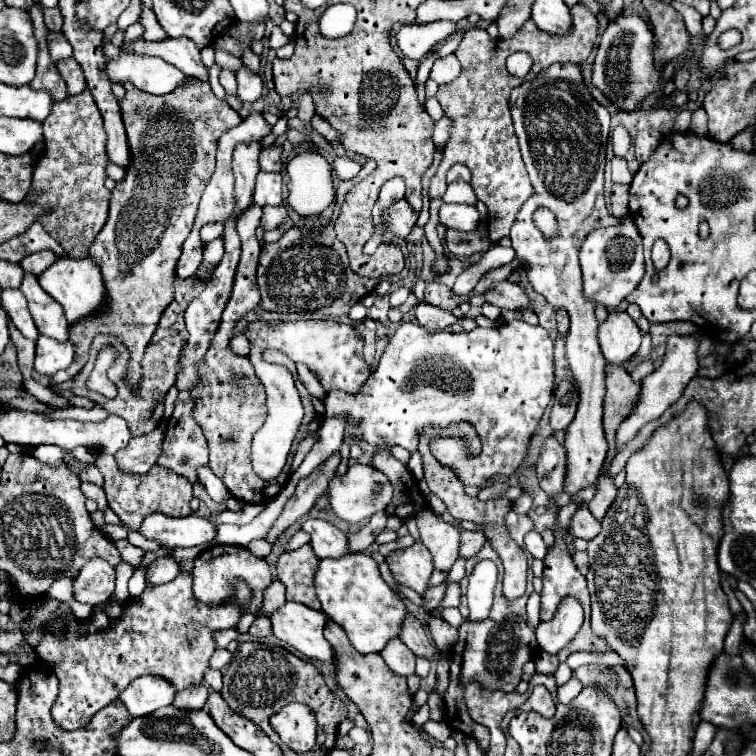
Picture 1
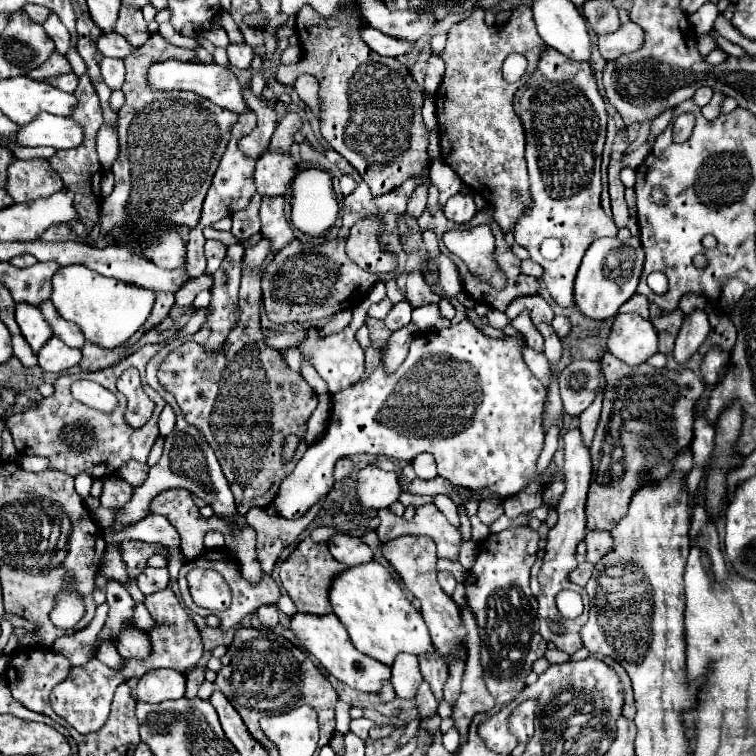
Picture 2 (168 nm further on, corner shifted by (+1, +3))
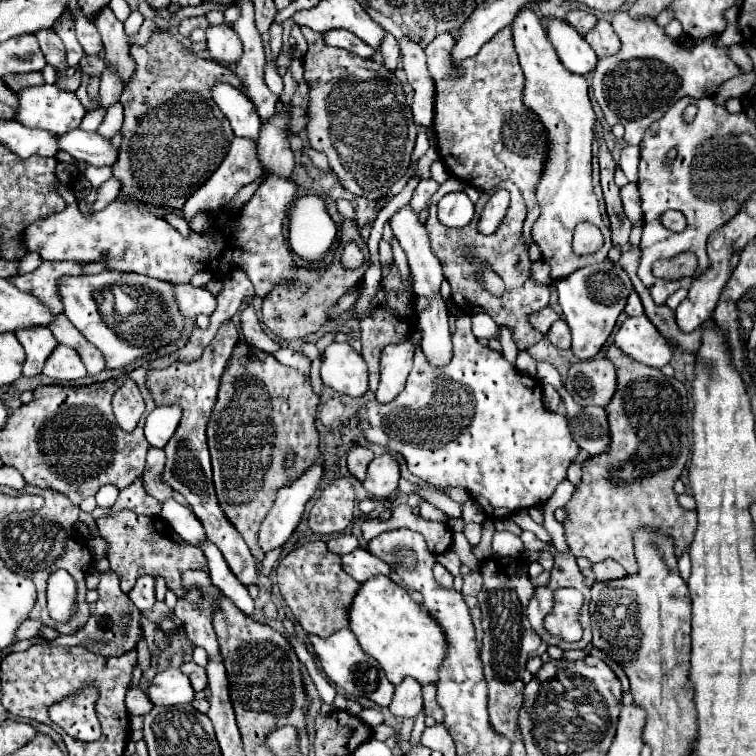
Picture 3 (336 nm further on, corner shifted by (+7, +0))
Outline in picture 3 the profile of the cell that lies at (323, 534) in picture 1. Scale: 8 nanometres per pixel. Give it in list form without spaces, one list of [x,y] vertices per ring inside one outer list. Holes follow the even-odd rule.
[[[355,548],[349,554],[341,554],[341,564],[347,574],[351,574],[357,582],[365,582],[375,574],[389,574],[393,572],[383,560],[373,556],[363,548]]]

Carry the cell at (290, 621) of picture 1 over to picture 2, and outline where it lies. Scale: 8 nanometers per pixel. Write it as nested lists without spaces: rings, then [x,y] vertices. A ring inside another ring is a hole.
[[[295,613],[291,617],[291,631],[299,637],[299,641],[303,643],[303,647],[341,683],[357,689],[357,691],[365,691],[365,693],[379,693],[383,687],[383,681],[391,679],[391,669],[383,663],[379,663],[377,659],[371,659],[369,655],[361,655],[351,639],[347,629],[341,625],[341,621],[337,619],[337,615],[307,615],[307,613]]]

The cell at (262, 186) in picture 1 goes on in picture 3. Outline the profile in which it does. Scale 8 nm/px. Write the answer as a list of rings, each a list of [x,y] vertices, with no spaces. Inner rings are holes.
[[[275,112],[275,116],[261,126],[257,140],[257,158],[263,168],[263,178],[281,176],[291,178],[295,168],[293,152],[287,144],[287,112]]]

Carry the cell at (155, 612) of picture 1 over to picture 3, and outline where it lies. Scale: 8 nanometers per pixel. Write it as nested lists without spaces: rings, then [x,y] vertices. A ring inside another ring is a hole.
[[[89,684],[69,698],[49,706],[49,718],[61,726],[69,736],[85,742],[93,742],[101,736],[101,724],[95,712],[97,704],[97,686]]]

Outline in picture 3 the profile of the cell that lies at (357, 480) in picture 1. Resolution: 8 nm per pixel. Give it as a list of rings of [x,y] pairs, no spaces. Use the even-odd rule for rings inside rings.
[[[383,454],[373,458],[367,468],[367,476],[363,480],[363,488],[367,490],[369,498],[389,498],[391,492],[397,488],[399,482],[399,464],[393,460],[391,454]]]

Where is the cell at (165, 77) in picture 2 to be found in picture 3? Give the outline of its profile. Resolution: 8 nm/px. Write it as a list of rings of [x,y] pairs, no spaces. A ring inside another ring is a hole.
[[[217,82],[211,86],[211,98],[219,106],[219,110],[227,116],[227,120],[231,122],[235,136],[245,136],[245,138],[257,140],[261,120],[255,112],[253,102],[243,92],[239,92],[237,88],[233,88],[229,84]]]

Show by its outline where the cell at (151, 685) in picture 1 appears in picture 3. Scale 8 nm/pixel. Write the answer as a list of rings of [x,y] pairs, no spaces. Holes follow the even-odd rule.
[[[167,668],[149,682],[147,696],[153,706],[177,706],[189,704],[195,692],[189,678],[179,668]]]

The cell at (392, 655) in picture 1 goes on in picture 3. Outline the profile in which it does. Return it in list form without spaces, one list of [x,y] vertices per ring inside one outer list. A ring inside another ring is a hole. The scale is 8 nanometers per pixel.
[[[405,678],[405,682],[399,682],[395,686],[393,702],[389,704],[391,714],[401,718],[415,718],[421,708],[423,708],[421,684],[417,684],[415,678]]]

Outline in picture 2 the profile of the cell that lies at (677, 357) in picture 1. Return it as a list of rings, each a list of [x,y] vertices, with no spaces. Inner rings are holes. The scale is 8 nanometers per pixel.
[[[695,309],[693,313],[685,315],[683,327],[679,331],[675,351],[673,351],[675,361],[685,363],[699,349],[699,345],[705,341],[707,333],[709,333],[709,321],[701,309]]]

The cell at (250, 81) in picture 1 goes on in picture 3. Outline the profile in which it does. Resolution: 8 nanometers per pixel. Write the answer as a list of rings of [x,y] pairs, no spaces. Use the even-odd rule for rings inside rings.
[[[211,24],[207,30],[207,50],[215,62],[233,66],[241,58],[241,40],[229,26]]]

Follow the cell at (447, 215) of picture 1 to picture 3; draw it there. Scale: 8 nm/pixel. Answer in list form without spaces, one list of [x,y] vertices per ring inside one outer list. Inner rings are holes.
[[[451,192],[439,200],[439,220],[445,226],[465,226],[473,220],[473,202],[465,192]]]

